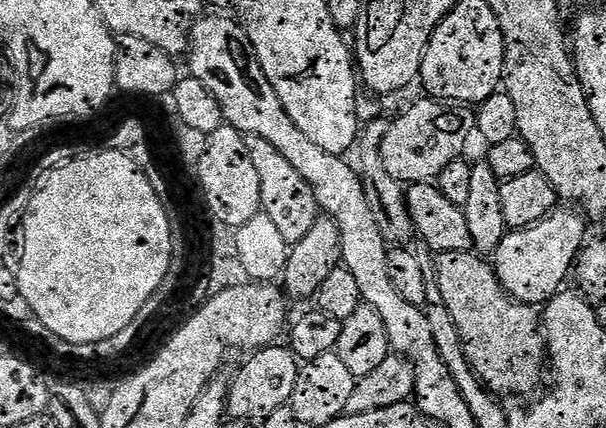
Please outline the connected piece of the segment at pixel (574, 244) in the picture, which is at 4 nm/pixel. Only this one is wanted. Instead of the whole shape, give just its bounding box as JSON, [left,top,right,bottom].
[493,207,589,306]

